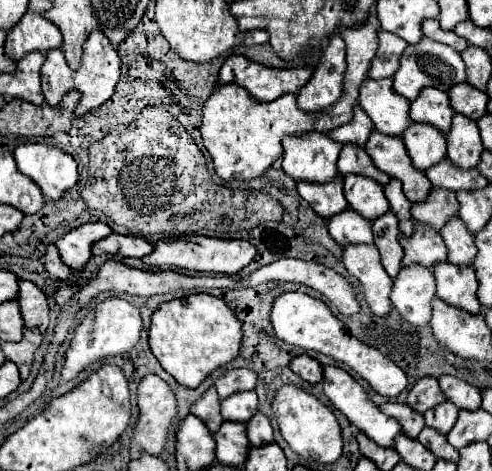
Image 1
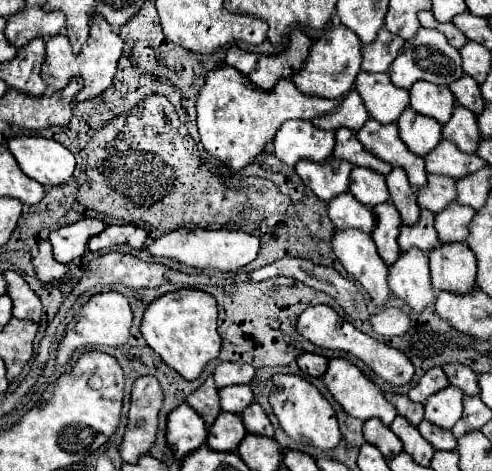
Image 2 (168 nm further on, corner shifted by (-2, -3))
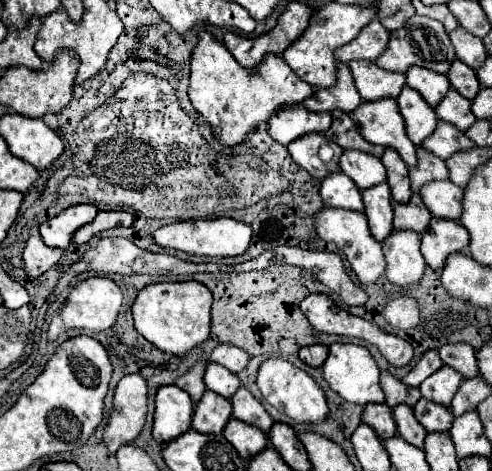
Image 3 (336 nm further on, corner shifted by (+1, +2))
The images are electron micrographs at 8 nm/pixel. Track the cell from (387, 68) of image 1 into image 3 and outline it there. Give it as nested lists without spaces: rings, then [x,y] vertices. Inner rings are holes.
[[[374,16],[372,22],[368,22],[362,28],[362,32],[350,42],[350,46],[342,46],[338,50],[338,58],[342,58],[342,62],[376,60],[386,50],[388,40],[390,40],[390,32]]]

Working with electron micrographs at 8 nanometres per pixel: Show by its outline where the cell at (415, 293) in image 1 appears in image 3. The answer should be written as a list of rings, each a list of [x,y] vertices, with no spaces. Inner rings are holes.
[[[394,230],[382,242],[386,256],[386,278],[396,286],[412,286],[420,282],[426,262],[420,254],[420,234],[412,230]]]

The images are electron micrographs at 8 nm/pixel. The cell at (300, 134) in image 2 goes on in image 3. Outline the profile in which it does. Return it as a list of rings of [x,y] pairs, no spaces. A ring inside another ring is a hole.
[[[298,104],[298,106],[278,110],[268,120],[268,134],[282,146],[288,146],[290,142],[306,134],[326,132],[330,128],[330,122],[332,122],[330,112],[314,114],[314,112],[308,112],[302,104]]]

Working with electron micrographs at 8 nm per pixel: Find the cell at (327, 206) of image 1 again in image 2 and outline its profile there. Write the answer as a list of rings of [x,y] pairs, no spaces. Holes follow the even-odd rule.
[[[329,157],[325,163],[313,163],[303,159],[301,163],[295,165],[295,171],[303,179],[303,183],[309,185],[309,189],[321,201],[329,201],[335,195],[349,191],[351,169],[353,169],[351,163],[337,157]]]

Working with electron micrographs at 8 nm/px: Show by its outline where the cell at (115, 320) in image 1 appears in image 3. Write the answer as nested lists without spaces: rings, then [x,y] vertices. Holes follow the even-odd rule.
[[[88,278],[78,282],[78,286],[70,292],[64,308],[60,308],[48,328],[48,340],[58,340],[60,334],[66,334],[68,330],[84,330],[84,332],[104,332],[114,326],[118,312],[122,306],[122,292],[120,288],[108,280],[108,278]]]

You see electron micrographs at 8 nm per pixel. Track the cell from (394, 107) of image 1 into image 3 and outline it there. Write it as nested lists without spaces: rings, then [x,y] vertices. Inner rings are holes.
[[[356,60],[348,64],[356,82],[360,96],[366,102],[380,100],[380,98],[398,98],[400,90],[406,84],[406,76],[402,72],[388,72],[378,68],[374,62]]]

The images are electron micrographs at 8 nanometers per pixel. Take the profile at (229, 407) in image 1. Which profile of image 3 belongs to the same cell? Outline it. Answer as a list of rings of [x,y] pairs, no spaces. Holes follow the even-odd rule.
[[[212,362],[206,368],[204,384],[206,384],[208,390],[212,390],[212,392],[216,392],[224,398],[232,398],[232,394],[236,394],[236,390],[242,386],[242,382],[236,374],[232,374],[224,366],[218,366],[218,364],[212,364]]]

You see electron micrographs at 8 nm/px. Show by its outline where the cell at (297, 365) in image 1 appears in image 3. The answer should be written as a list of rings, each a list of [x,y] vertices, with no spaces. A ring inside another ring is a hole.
[[[314,344],[314,346],[304,346],[300,350],[300,360],[306,362],[308,366],[322,366],[324,360],[328,356],[328,348],[322,346],[322,344]]]

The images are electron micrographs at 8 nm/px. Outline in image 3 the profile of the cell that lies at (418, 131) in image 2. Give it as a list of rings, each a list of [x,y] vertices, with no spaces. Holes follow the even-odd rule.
[[[404,86],[400,96],[396,98],[398,102],[398,108],[400,108],[400,114],[404,118],[404,126],[406,126],[406,134],[408,138],[420,146],[422,140],[426,140],[434,130],[436,130],[436,124],[438,124],[438,116],[434,114],[434,110],[422,100],[422,96]]]

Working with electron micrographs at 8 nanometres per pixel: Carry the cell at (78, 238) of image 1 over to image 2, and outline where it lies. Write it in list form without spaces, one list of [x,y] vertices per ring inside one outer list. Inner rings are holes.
[[[89,217],[51,231],[49,241],[53,245],[53,257],[61,263],[71,263],[73,259],[85,253],[87,241],[91,239],[91,235],[97,235],[103,229],[105,229],[105,223],[101,219]]]

